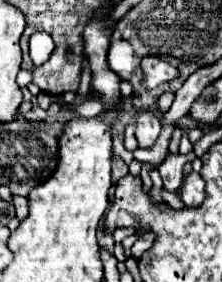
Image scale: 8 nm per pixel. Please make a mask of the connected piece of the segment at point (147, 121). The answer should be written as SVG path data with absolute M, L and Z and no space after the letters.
M136 111L134 115L136 123L136 139L140 147L150 147L158 139L158 133L162 129L162 121L156 111Z

